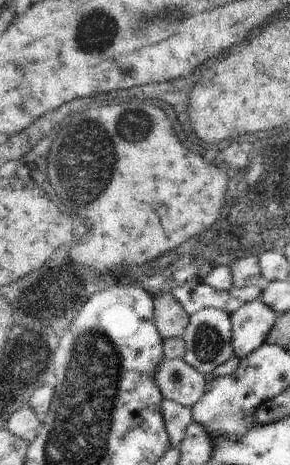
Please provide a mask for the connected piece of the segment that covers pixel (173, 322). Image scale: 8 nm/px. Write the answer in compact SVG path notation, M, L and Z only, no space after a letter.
M166 292L162 296L154 296L154 324L164 340L176 340L182 338L190 324L190 316L174 300L174 296Z

